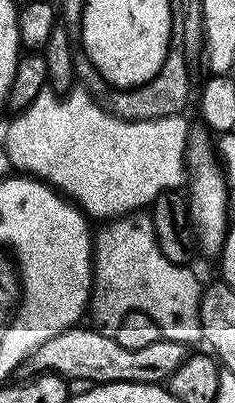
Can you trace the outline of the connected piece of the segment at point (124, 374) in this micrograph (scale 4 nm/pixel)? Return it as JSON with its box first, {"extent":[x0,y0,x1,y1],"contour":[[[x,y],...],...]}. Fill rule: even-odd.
{"extent":[17,325,189,385],"contour":[[[76,325],[67,331],[62,331],[57,337],[49,337],[45,345],[41,345],[29,356],[24,363],[17,368],[20,380],[26,381],[35,378],[36,375],[61,375],[64,379],[84,379],[92,385],[101,383],[154,383],[166,384],[177,369],[181,369],[189,358],[188,344],[169,341],[162,338],[154,345],[148,345],[141,349],[125,349],[117,345],[114,334],[94,326],[83,327]]]}

